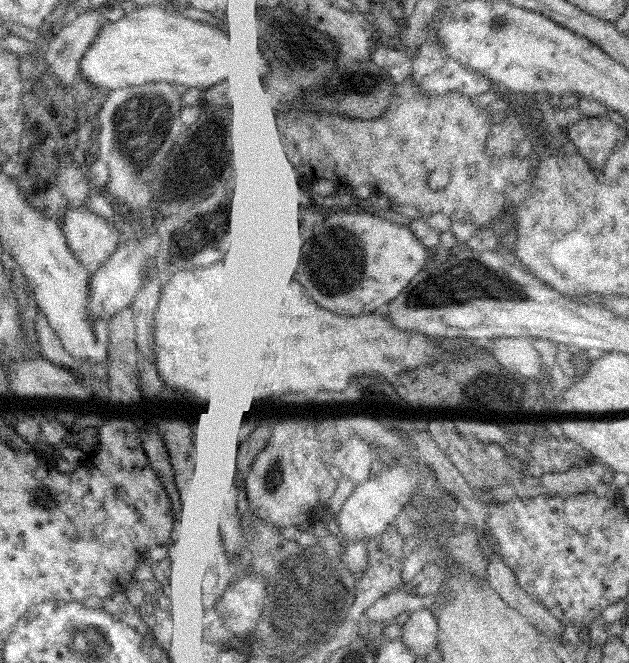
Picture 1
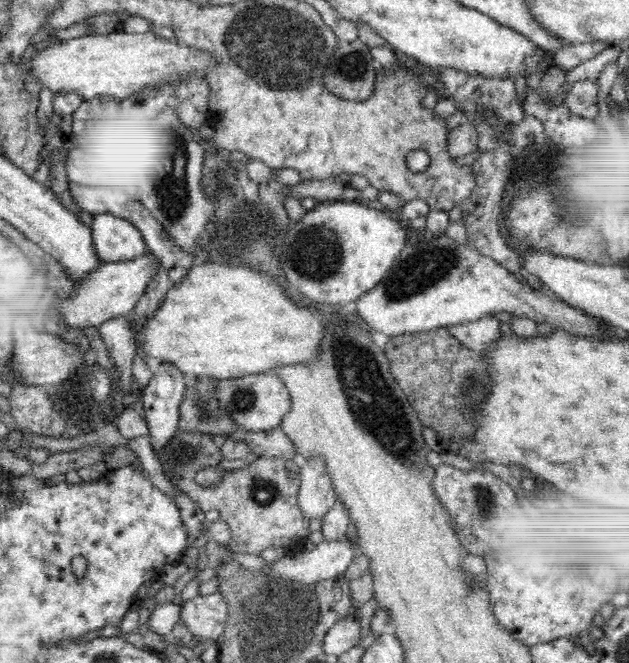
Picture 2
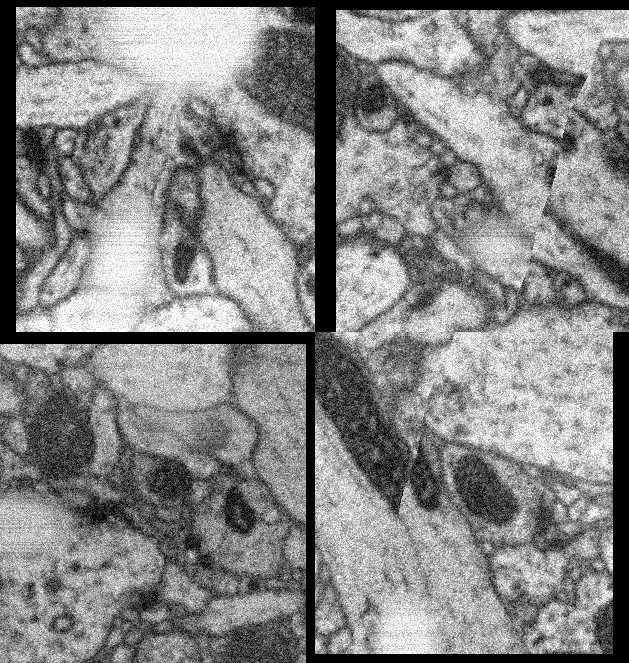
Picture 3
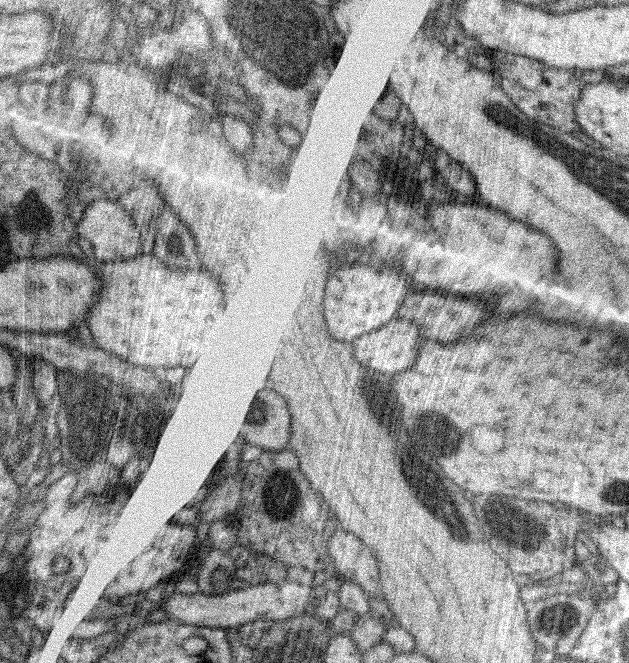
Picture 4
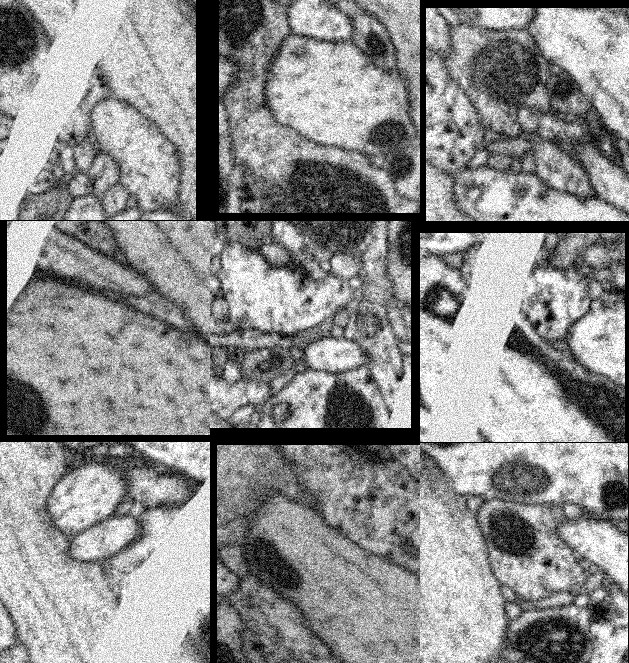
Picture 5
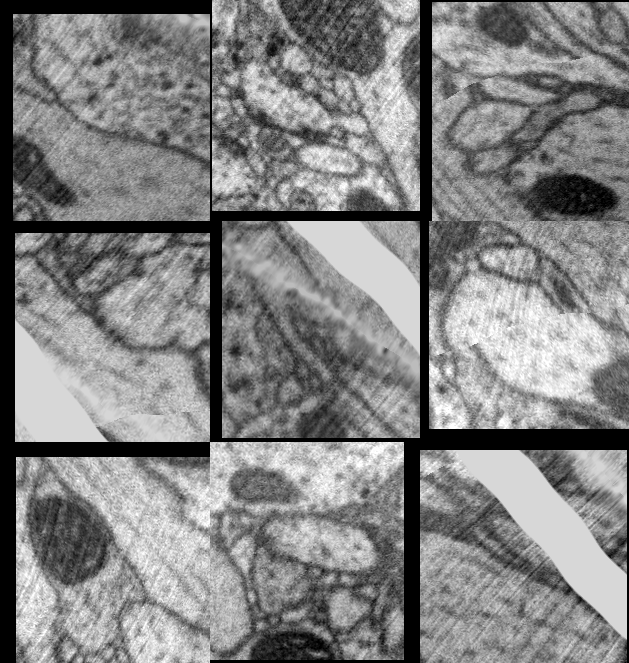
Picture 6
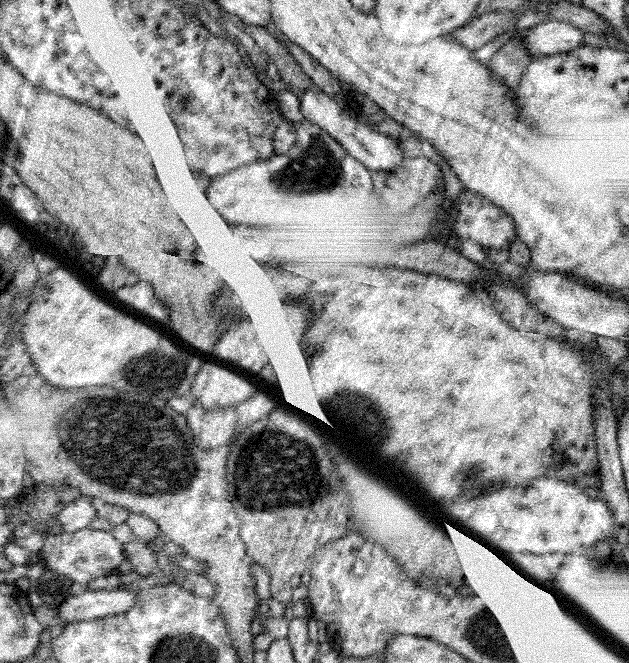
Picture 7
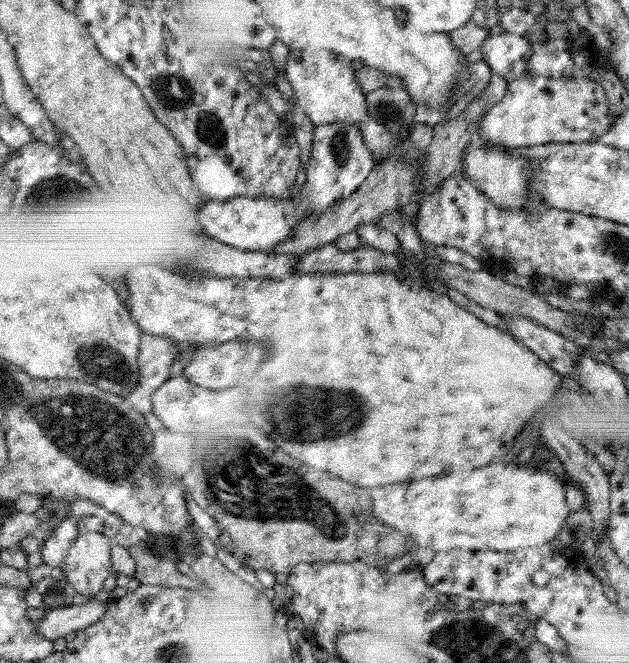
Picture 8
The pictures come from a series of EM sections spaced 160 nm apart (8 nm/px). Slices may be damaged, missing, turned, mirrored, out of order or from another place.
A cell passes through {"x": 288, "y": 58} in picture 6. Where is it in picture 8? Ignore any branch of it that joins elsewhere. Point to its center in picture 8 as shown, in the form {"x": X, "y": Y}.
{"x": 54, "y": 553}

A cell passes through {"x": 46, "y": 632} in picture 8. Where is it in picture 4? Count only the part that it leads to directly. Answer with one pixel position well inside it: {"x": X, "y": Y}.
{"x": 278, "y": 601}

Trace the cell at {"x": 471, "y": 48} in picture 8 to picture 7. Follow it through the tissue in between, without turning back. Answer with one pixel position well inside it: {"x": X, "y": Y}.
{"x": 479, "y": 31}

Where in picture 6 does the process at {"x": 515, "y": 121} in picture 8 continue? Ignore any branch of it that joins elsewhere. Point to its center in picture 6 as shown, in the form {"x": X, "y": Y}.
{"x": 169, "y": 295}

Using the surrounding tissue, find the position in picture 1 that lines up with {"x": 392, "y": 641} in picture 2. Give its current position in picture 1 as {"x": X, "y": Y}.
{"x": 416, "y": 621}

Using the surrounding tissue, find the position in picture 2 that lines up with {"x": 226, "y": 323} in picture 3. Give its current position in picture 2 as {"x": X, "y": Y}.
{"x": 217, "y": 299}

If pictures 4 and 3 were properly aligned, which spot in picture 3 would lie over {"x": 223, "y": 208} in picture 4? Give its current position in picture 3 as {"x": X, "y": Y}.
{"x": 225, "y": 248}

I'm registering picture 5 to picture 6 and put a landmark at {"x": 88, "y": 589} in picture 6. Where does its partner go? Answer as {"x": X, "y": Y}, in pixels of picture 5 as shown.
{"x": 19, "y": 77}

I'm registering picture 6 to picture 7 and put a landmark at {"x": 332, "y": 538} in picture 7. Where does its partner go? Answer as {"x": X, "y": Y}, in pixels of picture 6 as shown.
{"x": 140, "y": 607}

